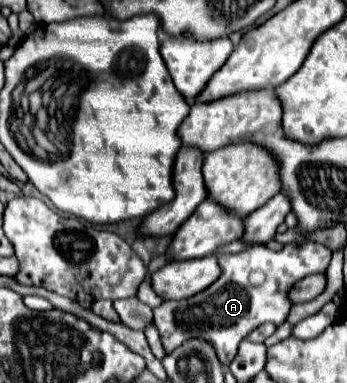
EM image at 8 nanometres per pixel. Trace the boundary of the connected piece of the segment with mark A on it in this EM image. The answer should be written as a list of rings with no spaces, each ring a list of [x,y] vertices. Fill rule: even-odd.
[[[287,243],[281,251],[271,251],[265,245],[255,245],[237,255],[219,255],[221,277],[213,285],[189,299],[163,301],[157,309],[153,309],[155,327],[161,333],[167,353],[171,353],[187,339],[203,337],[215,343],[219,361],[229,367],[231,359],[237,355],[239,343],[255,327],[263,323],[285,323],[293,305],[289,299],[289,289],[299,279],[325,271],[329,259],[331,251],[321,243]]]

